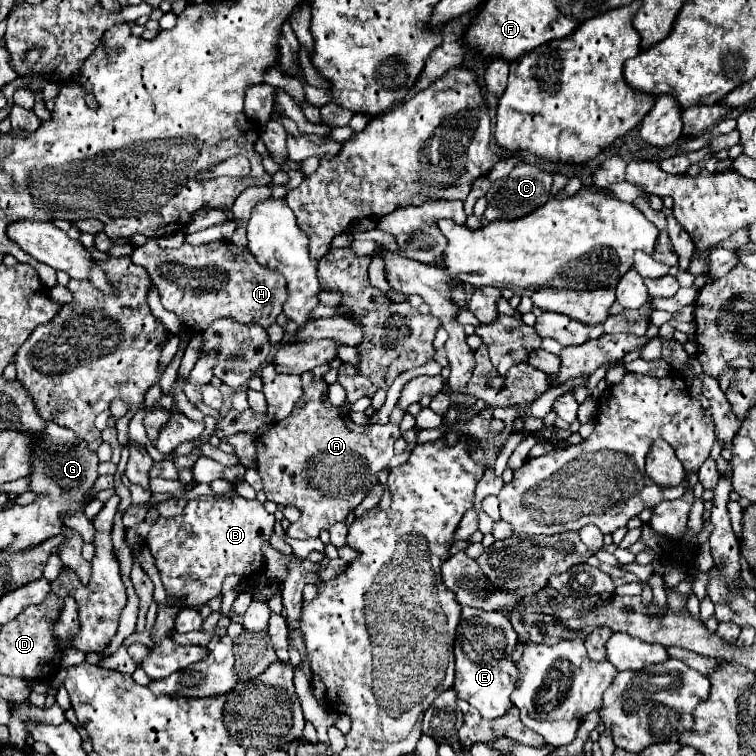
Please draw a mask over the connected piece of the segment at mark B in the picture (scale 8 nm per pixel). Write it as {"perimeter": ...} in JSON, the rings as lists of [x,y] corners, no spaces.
{"perimeter":[[[236,491],[232,497],[198,497],[188,501],[184,511],[176,517],[158,517],[152,523],[150,533],[146,535],[144,543],[150,547],[150,553],[154,557],[154,565],[162,577],[164,589],[168,597],[182,599],[188,607],[202,607],[212,597],[220,595],[222,583],[228,575],[238,577],[254,577],[262,571],[266,565],[264,557],[264,543],[270,543],[270,537],[274,535],[274,517],[268,515],[264,505],[258,499],[244,499]]]}

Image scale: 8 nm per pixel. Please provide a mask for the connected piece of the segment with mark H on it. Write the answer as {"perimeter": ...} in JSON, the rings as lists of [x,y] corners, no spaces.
{"perimeter":[[[148,239],[146,245],[134,249],[130,259],[150,273],[164,309],[176,313],[190,331],[206,331],[222,317],[230,317],[242,325],[258,323],[268,329],[276,323],[286,301],[286,279],[280,273],[262,269],[248,247],[236,247],[230,241],[214,241],[198,247],[184,243],[180,249],[164,251],[154,239]]]}

